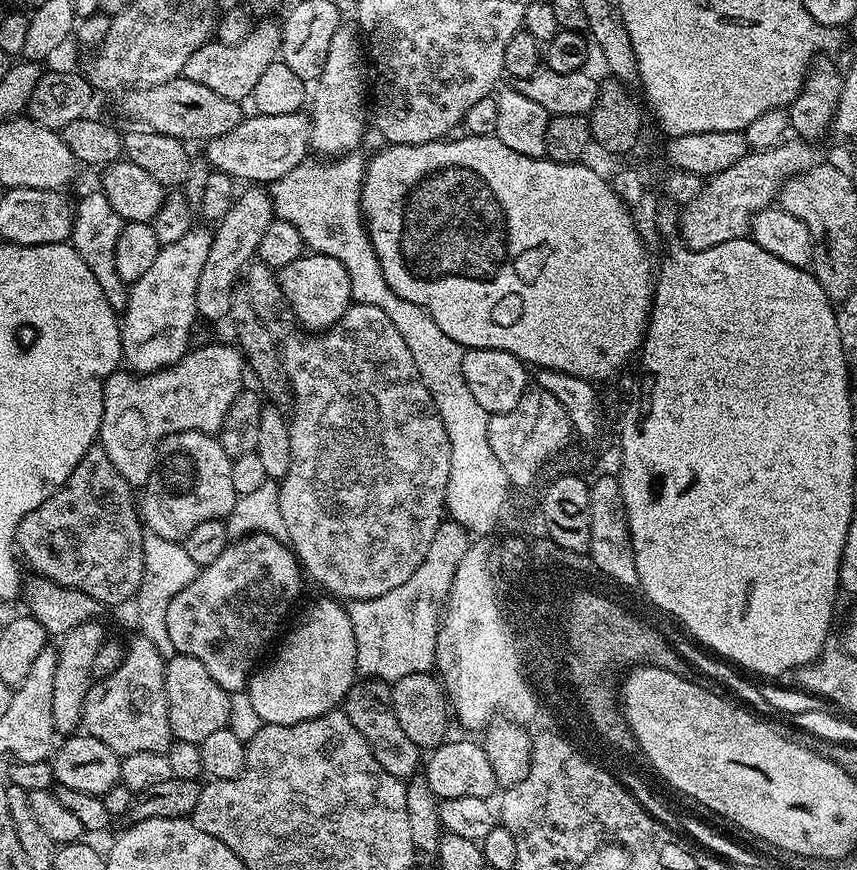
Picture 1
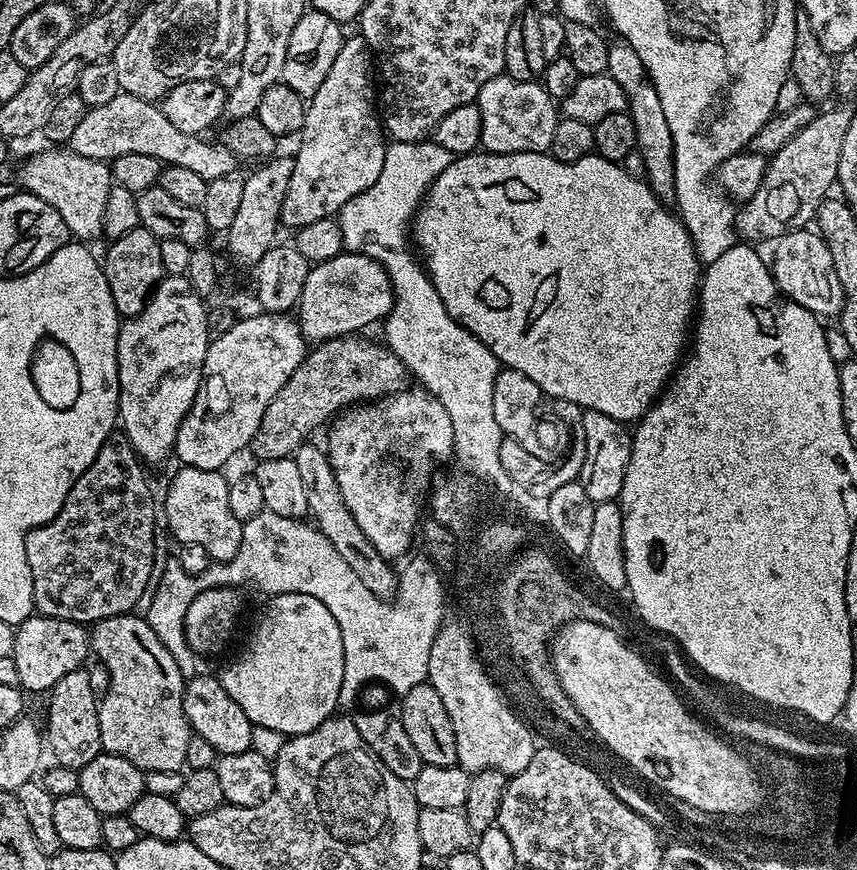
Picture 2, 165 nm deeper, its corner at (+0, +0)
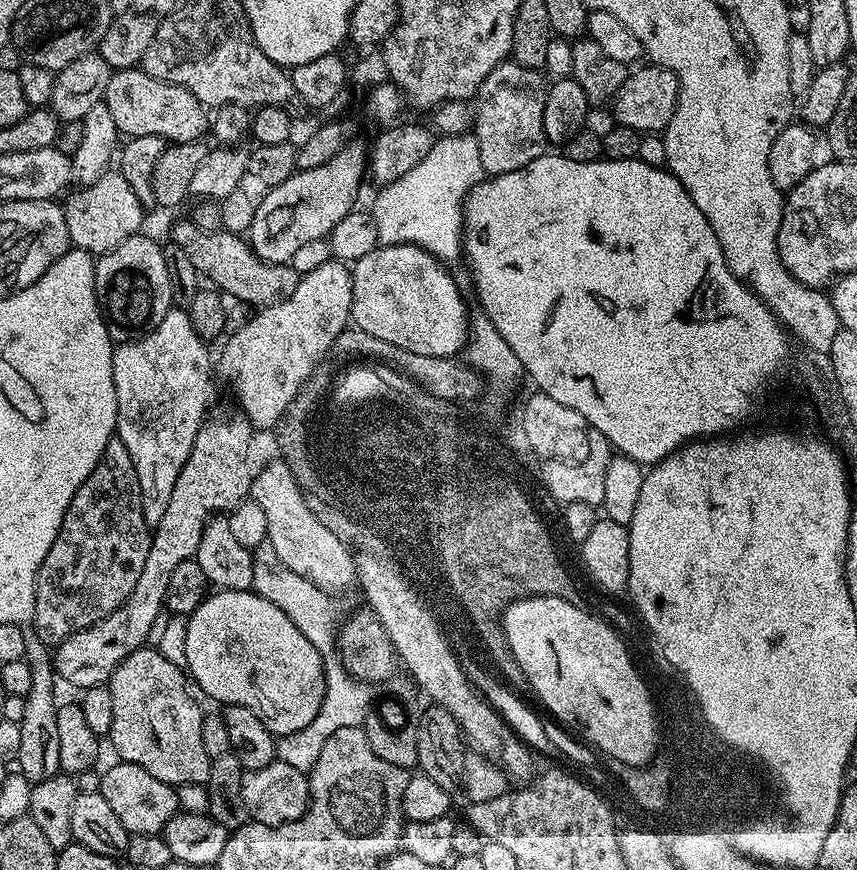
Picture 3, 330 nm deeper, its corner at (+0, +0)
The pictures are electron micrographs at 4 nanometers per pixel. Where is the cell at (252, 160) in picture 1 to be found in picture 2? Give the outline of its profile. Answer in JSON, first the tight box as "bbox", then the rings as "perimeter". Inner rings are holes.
{"bbox":[67,92,238,181],"perimeter":[[[121,92],[119,96],[110,98],[110,102],[88,109],[82,123],[68,139],[67,147],[82,154],[82,158],[94,158],[105,162],[114,161],[122,154],[150,154],[150,158],[158,158],[161,165],[186,167],[194,170],[194,173],[206,181],[233,175],[238,165],[236,155],[223,142],[211,144],[204,139],[208,138],[182,134],[182,130],[176,129],[170,118],[166,118],[164,111],[153,101]]]}

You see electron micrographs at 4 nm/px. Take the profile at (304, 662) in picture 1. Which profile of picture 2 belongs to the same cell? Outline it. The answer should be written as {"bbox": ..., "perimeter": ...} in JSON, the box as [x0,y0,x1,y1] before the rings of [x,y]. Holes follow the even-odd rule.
{"bbox":[218,594,344,738],"perimeter":[[[282,594],[267,601],[264,617],[256,624],[244,653],[232,660],[221,672],[218,679],[222,690],[242,706],[242,714],[250,718],[253,726],[261,724],[270,730],[278,730],[285,738],[313,732],[322,722],[331,718],[340,708],[340,691],[344,677],[344,650],[342,630],[334,622],[334,614],[310,598],[310,594]]]}

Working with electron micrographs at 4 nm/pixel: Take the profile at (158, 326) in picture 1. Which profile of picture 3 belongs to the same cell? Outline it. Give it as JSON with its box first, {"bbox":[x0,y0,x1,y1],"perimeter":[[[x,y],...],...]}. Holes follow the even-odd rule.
{"bbox":[112,306,214,526],"perimeter":[[[175,306],[166,314],[166,318],[162,318],[162,322],[158,322],[158,326],[154,326],[154,330],[124,343],[128,344],[117,343],[112,349],[112,373],[116,395],[115,435],[120,437],[126,450],[130,450],[130,458],[138,474],[142,514],[146,522],[154,526],[160,521],[162,513],[170,503],[174,482],[178,482],[178,474],[182,474],[182,466],[186,466],[186,458],[190,458],[194,438],[198,438],[198,430],[209,415],[208,403],[212,400],[214,360],[213,357],[212,360],[208,357],[209,345],[195,332],[189,313]]]}

